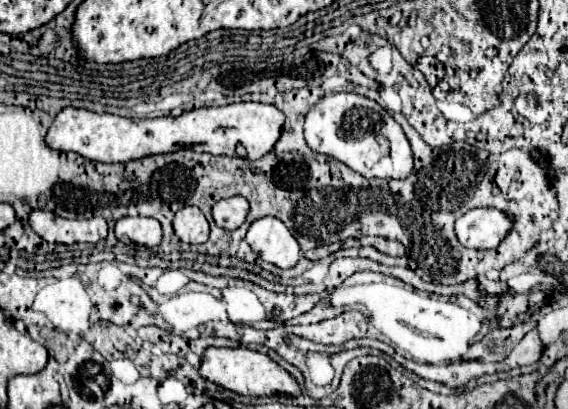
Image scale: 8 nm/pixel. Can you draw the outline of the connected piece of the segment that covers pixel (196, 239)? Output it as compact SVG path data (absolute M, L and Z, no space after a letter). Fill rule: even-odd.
M184 207L174 217L174 231L184 243L204 243L208 239L208 221L198 207Z

